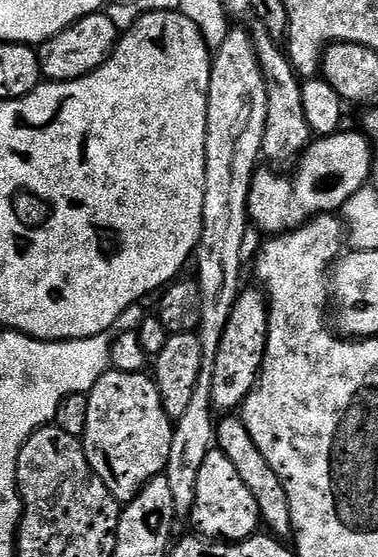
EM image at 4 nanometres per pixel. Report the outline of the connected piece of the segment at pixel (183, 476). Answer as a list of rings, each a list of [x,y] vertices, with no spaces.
[[[232,29],[226,41],[215,48],[206,105],[206,181],[202,197],[202,233],[194,256],[194,278],[200,285],[202,297],[198,332],[202,345],[202,369],[198,373],[198,385],[186,413],[175,420],[170,457],[163,473],[170,481],[170,494],[174,497],[174,509],[180,521],[187,520],[192,514],[198,489],[198,472],[202,470],[202,461],[206,461],[216,442],[216,423],[212,419],[214,357],[218,357],[218,345],[222,345],[222,333],[226,333],[226,321],[230,321],[230,313],[234,313],[234,305],[242,290],[240,274],[244,271],[244,242],[250,232],[248,198],[252,178],[262,163],[265,133],[266,81],[256,56],[256,40],[251,34]]]

